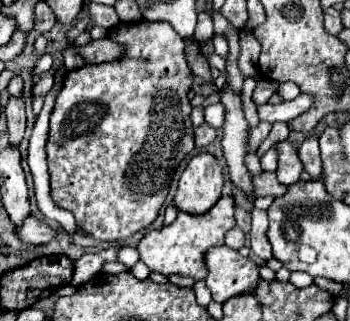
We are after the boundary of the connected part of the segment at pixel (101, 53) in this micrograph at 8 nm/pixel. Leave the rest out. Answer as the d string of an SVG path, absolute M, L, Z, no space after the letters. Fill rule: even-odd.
M99 39L99 41L91 41L89 45L77 47L77 55L85 59L85 63L103 63L103 61L113 61L117 57L121 57L123 53L123 45L117 45L111 39Z

